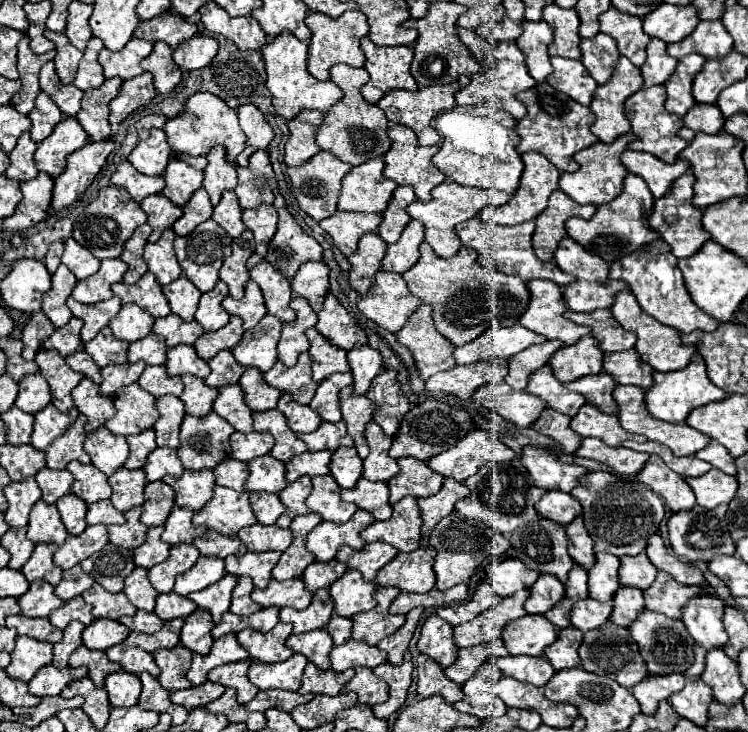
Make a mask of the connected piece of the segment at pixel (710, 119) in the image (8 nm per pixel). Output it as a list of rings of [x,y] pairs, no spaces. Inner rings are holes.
[[[697,103],[683,117],[683,127],[679,129],[679,135],[685,141],[691,141],[697,133],[719,133],[723,123],[725,117],[721,117],[721,109],[717,109],[717,105]]]

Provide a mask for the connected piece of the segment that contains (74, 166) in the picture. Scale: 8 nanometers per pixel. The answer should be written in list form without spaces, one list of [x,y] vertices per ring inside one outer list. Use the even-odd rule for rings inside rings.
[[[99,141],[89,143],[87,147],[79,149],[77,153],[67,157],[67,169],[55,177],[51,211],[63,211],[71,203],[75,203],[85,189],[93,183],[97,173],[107,161],[107,155],[113,151],[113,141]]]

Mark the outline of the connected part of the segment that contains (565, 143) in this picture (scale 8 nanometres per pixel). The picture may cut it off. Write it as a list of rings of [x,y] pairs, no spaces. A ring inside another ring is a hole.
[[[547,81],[537,83],[533,89],[519,93],[517,99],[527,107],[527,115],[523,121],[527,123],[527,131],[525,133],[519,131],[519,135],[523,135],[517,147],[519,153],[537,151],[537,153],[543,153],[561,173],[577,171],[577,163],[573,161],[573,155],[599,141],[589,129],[593,123],[593,113],[581,103],[567,97],[565,93],[561,93],[559,89],[551,87]]]

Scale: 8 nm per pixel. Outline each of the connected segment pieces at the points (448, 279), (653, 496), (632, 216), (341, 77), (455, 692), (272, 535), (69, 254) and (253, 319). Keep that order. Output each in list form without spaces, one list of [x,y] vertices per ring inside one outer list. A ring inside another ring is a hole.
[[[421,243],[419,261],[403,273],[409,291],[423,303],[433,307],[435,329],[453,345],[465,345],[473,341],[487,327],[509,327],[517,323],[529,303],[529,289],[519,277],[509,277],[497,269],[485,269],[477,265],[477,253],[469,247],[461,247],[457,255],[443,259],[435,255],[429,243]]]
[[[607,471],[587,473],[585,485],[573,489],[571,495],[583,505],[583,521],[591,539],[595,541],[595,553],[605,551],[615,557],[639,555],[647,547],[647,537],[657,531],[657,523],[661,523],[665,515],[661,497],[647,485]]]
[[[627,175],[623,181],[623,191],[619,197],[615,197],[613,201],[597,207],[597,213],[585,221],[585,219],[569,219],[565,229],[567,235],[575,241],[581,243],[583,249],[587,249],[589,253],[595,253],[597,257],[605,259],[607,263],[617,261],[617,257],[625,257],[625,253],[631,253],[633,249],[639,249],[641,245],[647,245],[649,241],[657,239],[655,231],[649,231],[649,207],[653,207],[653,195],[649,193],[647,185],[641,181],[641,177],[637,175]]]
[[[345,63],[333,65],[329,69],[331,73],[331,81],[343,91],[343,97],[339,103],[335,103],[323,117],[323,123],[317,127],[315,131],[315,141],[321,149],[333,153],[335,157],[339,157],[341,161],[349,163],[349,165],[361,165],[369,159],[381,157],[389,151],[391,147],[391,139],[387,135],[389,129],[389,121],[385,117],[385,113],[377,107],[377,105],[369,105],[361,93],[359,87],[365,85],[369,81],[369,75],[365,69],[355,69],[349,67]]]
[[[427,659],[425,663],[417,665],[417,693],[421,697],[441,695],[449,705],[463,697],[461,685],[447,679],[443,667],[433,659]]]
[[[259,523],[241,529],[237,537],[245,543],[247,551],[285,551],[293,541],[291,529],[281,529],[277,525],[265,527]]]
[[[73,237],[65,241],[61,263],[67,265],[67,269],[77,277],[77,281],[83,281],[99,271],[99,261],[89,251],[85,251]]]
[[[247,281],[245,285],[245,295],[241,299],[233,299],[233,297],[225,297],[223,299],[223,309],[229,313],[229,315],[237,315],[241,317],[243,321],[243,329],[253,329],[267,313],[265,309],[265,303],[263,303],[263,297],[261,297],[261,291],[257,287],[255,281]]]

